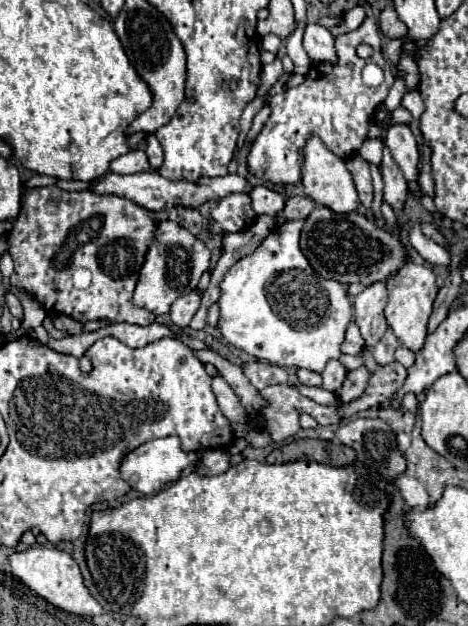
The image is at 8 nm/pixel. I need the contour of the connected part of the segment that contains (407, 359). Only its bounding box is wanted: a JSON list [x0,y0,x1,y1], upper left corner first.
[395,346,415,368]

